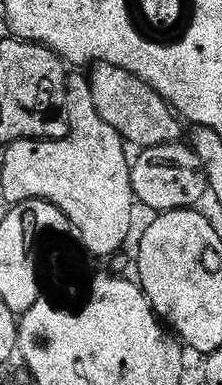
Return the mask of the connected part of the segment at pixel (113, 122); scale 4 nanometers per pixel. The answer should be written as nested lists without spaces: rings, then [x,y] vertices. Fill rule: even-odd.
[[[96,64],[89,69],[88,81],[92,90],[92,100],[96,102],[96,110],[100,110],[100,118],[112,126],[126,141],[127,145],[141,150],[152,146],[176,144],[183,139],[182,124],[177,112],[168,101],[160,95],[148,82],[136,78],[128,70],[111,64]]]

